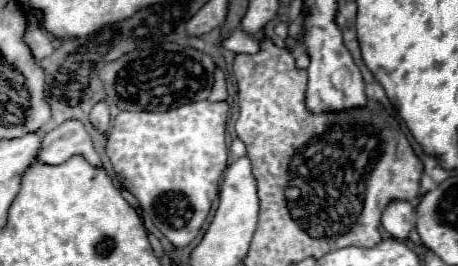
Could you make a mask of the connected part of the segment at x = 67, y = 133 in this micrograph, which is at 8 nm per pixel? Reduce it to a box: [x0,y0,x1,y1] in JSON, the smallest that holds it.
[36,120,102,168]

